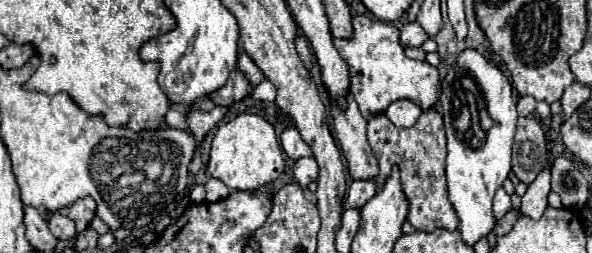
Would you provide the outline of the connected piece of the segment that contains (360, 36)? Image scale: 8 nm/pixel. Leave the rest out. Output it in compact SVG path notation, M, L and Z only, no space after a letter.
M354 17L354 37L352 39L334 39L334 45L340 57L348 63L352 83L350 93L358 103L366 119L384 113L386 107L398 99L410 99L422 111L428 111L438 101L440 73L426 61L414 61L404 55L402 45L398 43L400 31L392 23L374 21L370 17Z

